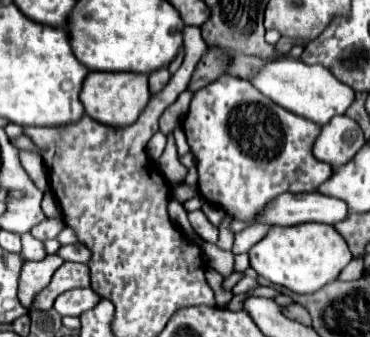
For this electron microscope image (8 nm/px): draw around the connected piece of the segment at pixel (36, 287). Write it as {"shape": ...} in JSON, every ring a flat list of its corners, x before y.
{"shape":[[48,254,44,260,40,262,26,262,22,266,22,274,20,274,20,286,18,286,18,298,22,302,24,308,30,308,30,304,34,302,34,298,50,284,52,274,60,268,64,260]]}

